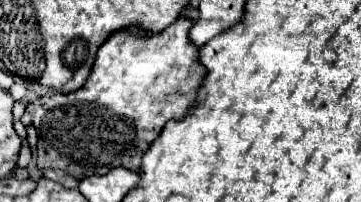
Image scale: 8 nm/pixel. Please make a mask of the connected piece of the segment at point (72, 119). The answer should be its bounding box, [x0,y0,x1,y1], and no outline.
[27,19,205,179]

